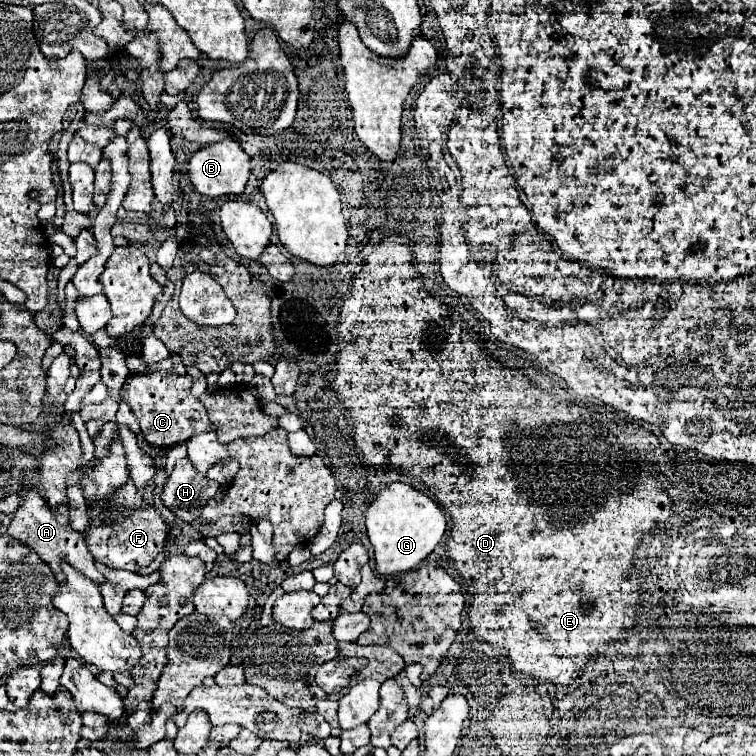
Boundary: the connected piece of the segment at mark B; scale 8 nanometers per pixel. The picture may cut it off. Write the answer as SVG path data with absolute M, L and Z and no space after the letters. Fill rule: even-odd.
M228 136L220 142L200 148L188 162L188 176L194 188L208 198L238 196L244 192L246 180L250 176L250 156L242 150L242 146L232 136Z

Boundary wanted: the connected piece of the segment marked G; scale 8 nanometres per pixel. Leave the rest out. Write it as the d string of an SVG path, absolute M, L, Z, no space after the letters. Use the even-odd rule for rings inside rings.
M394 482L386 486L366 512L368 540L374 548L376 572L380 576L414 570L440 542L446 530L446 518L436 502L408 484Z

